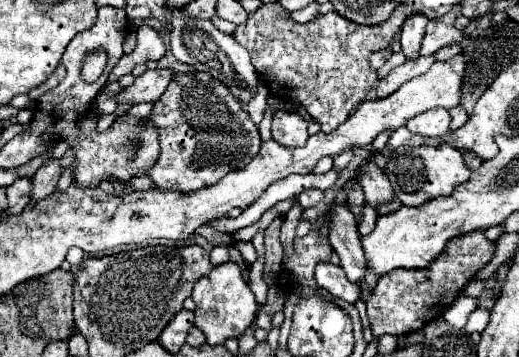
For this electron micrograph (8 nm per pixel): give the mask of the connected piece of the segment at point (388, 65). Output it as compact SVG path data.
M401 52L391 54L391 56L389 56L389 60L387 60L387 62L385 62L385 64L383 64L379 70L377 70L377 76L379 76L379 78L387 76L387 74L389 74L389 72L391 72L395 66L399 66L399 64L403 64L403 62L405 62L405 56L403 56Z

